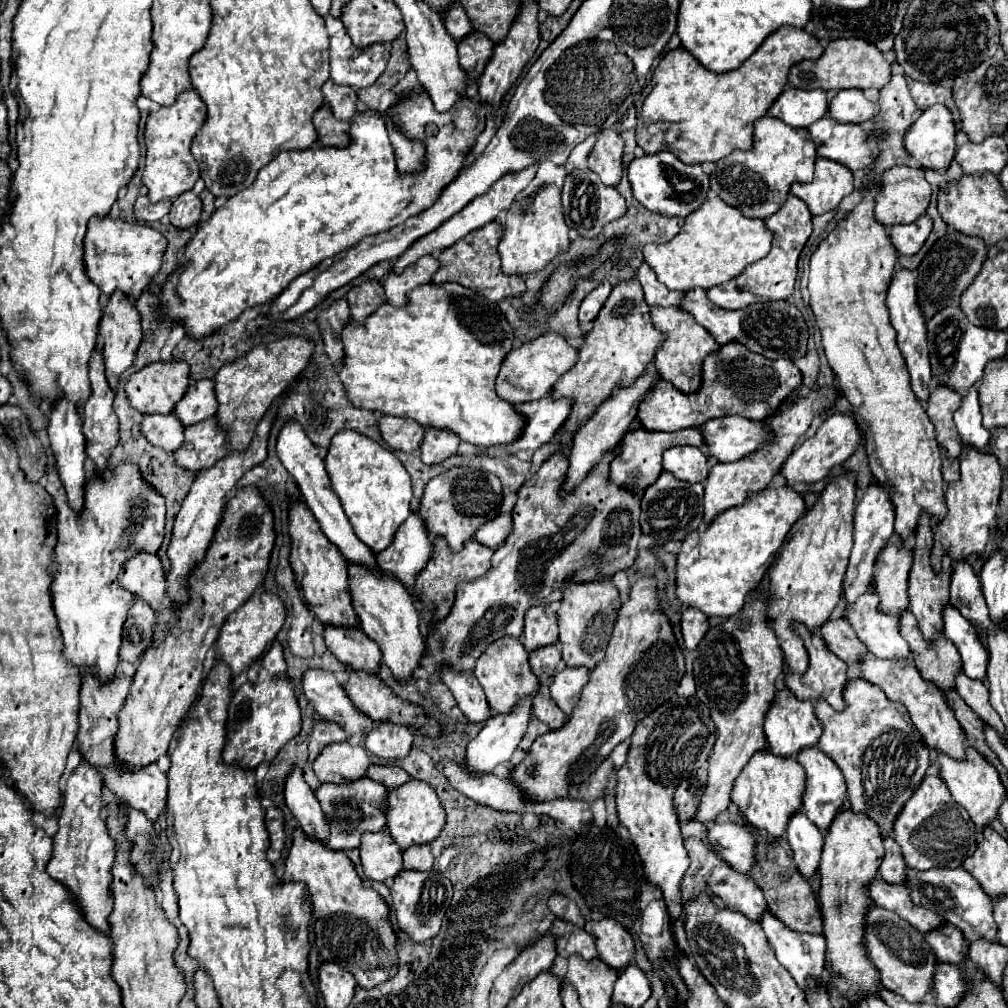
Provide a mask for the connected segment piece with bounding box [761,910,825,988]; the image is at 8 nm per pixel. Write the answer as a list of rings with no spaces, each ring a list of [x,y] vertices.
[[[765,910],[761,918],[761,928],[773,946],[777,960],[791,972],[799,988],[805,988],[807,976],[817,980],[821,978],[825,962],[825,936],[799,934],[789,930],[769,910]]]

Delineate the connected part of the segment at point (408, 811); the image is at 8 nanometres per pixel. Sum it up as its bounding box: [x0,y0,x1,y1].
[383,778,445,850]

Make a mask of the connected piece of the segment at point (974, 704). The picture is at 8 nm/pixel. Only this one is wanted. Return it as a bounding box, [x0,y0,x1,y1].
[955,670,1005,734]

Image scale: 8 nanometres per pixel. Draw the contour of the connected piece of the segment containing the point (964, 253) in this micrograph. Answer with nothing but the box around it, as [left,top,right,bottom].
[917,228,989,320]

